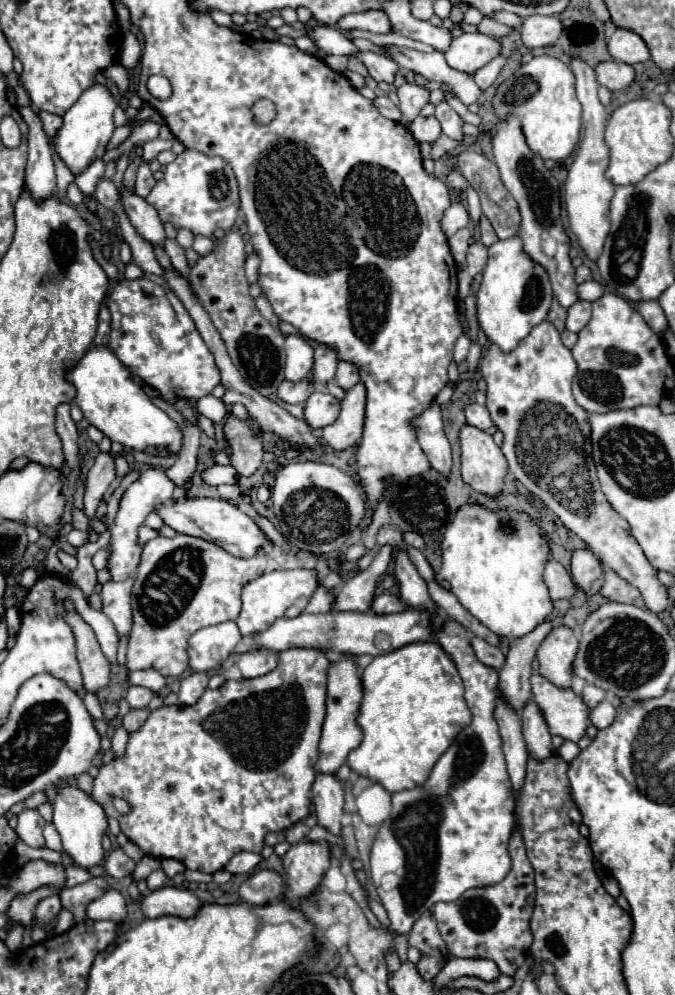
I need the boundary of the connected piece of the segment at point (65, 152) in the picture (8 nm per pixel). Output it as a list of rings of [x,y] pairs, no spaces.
[[[96,82],[88,90],[84,90],[82,96],[74,102],[74,106],[64,114],[64,126],[52,138],[52,144],[56,146],[56,152],[74,174],[80,174],[94,158],[104,156],[106,144],[114,132],[114,118],[112,118],[114,110],[116,110],[114,94],[106,84]]]

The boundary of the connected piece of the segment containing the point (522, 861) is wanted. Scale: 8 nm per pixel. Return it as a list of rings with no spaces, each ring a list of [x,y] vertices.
[[[518,832],[512,834],[508,846],[512,868],[508,876],[492,886],[470,888],[454,902],[440,902],[432,908],[438,922],[438,930],[446,942],[450,956],[480,956],[496,962],[502,974],[514,976],[524,964],[528,948],[532,944],[532,934],[528,920],[534,910],[534,870],[526,858],[524,842]]]

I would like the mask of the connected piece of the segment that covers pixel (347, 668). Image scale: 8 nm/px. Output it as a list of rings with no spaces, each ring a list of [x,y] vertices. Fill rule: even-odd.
[[[342,656],[338,662],[334,662],[328,670],[328,696],[326,696],[326,720],[322,728],[320,738],[320,760],[316,764],[316,772],[336,772],[344,762],[350,750],[354,750],[360,744],[360,726],[356,724],[356,716],[360,712],[360,700],[364,698],[362,680],[358,674],[356,658],[354,656]]]

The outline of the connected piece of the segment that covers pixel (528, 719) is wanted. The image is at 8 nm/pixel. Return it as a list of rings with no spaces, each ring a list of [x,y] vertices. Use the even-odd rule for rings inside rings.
[[[530,700],[520,716],[528,752],[540,760],[548,758],[552,754],[552,736],[548,732],[548,724],[544,724],[544,716],[540,716],[540,708],[536,708],[536,704]]]

